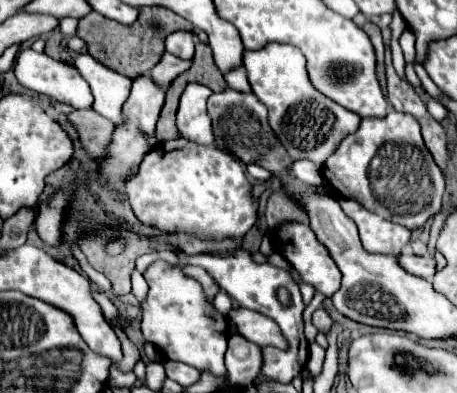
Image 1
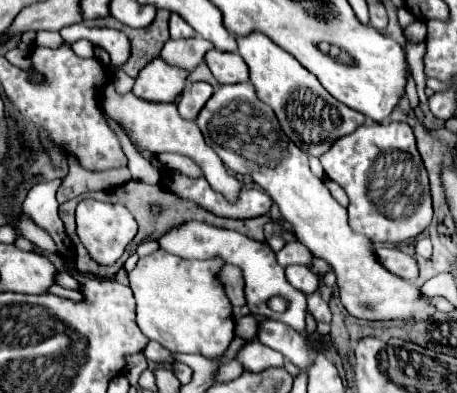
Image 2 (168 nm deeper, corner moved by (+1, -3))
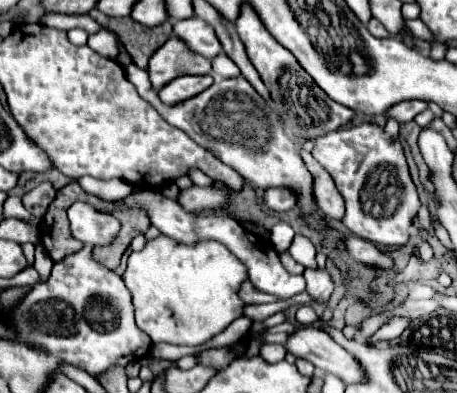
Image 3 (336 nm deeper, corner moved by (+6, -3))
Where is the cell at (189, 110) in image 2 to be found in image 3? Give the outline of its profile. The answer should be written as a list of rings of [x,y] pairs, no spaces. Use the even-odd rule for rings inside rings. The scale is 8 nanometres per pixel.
[[[180,76],[174,82],[170,82],[170,86],[164,86],[158,96],[164,104],[168,106],[176,106],[180,102],[184,102],[186,98],[194,98],[196,94],[204,92],[210,84],[212,84],[212,76]]]

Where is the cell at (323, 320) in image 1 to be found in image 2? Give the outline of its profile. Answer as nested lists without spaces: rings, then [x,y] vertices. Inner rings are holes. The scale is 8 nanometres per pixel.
[[[315,290],[313,294],[307,296],[307,306],[309,306],[309,312],[313,314],[313,318],[315,318],[317,322],[319,322],[319,320],[331,322],[331,310],[329,310],[327,302],[321,298],[319,290]]]

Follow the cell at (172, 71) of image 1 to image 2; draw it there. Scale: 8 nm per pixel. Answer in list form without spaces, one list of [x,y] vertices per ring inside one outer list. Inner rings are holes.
[[[195,36],[195,38],[179,38],[179,40],[167,40],[167,44],[161,50],[161,58],[169,62],[171,66],[181,66],[185,70],[193,70],[203,62],[203,54],[211,50],[211,42]]]

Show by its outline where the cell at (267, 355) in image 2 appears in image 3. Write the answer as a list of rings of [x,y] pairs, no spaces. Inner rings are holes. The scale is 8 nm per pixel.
[[[264,344],[260,348],[260,358],[270,364],[284,360],[284,356],[286,356],[286,350],[282,350],[282,344]]]

